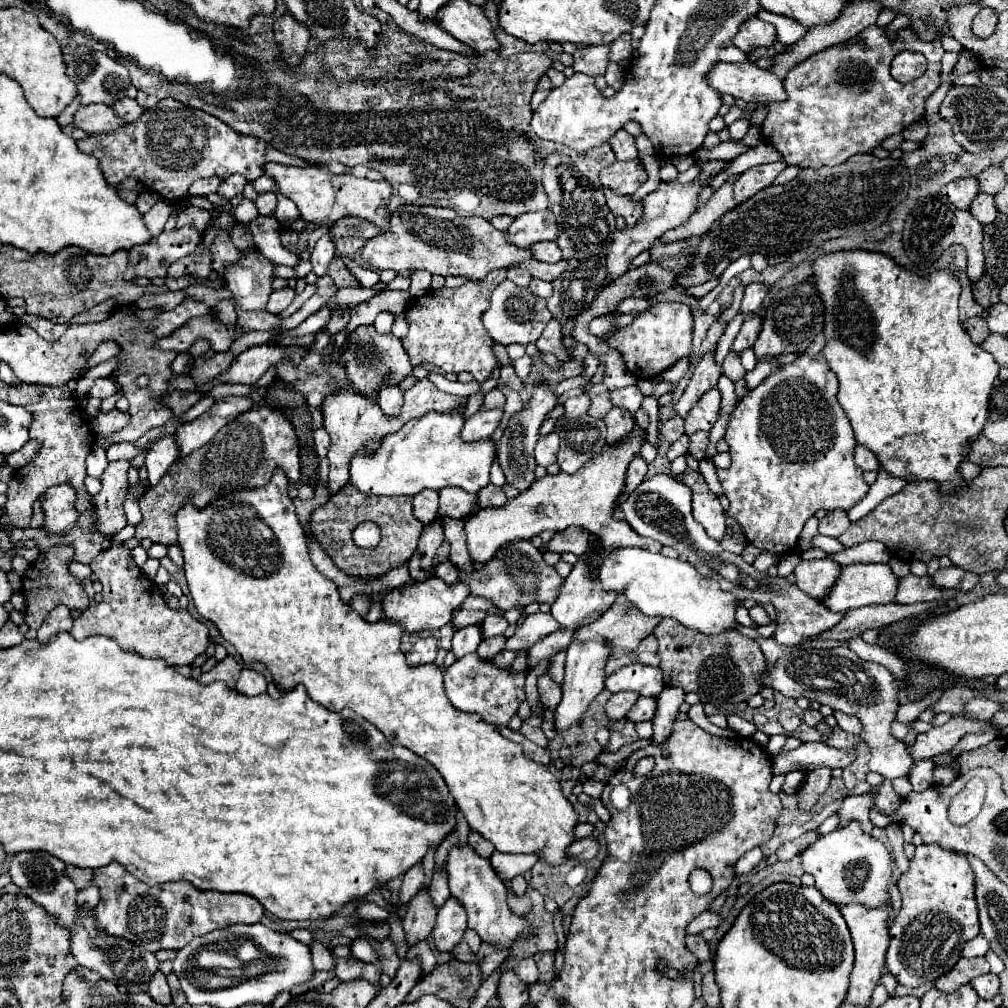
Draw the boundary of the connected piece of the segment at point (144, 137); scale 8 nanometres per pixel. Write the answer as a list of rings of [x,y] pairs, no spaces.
[[[162,99],[158,107],[144,111],[136,123],[128,123],[126,129],[118,129],[118,133],[102,133],[98,137],[90,135],[88,139],[78,141],[78,149],[100,161],[102,173],[110,185],[118,185],[122,179],[134,177],[170,203],[186,199],[188,187],[200,177],[226,179],[240,173],[248,181],[254,181],[264,175],[264,165],[270,161],[302,167],[312,165],[306,159],[280,153],[256,137],[242,137],[216,117],[182,105],[176,99]]]

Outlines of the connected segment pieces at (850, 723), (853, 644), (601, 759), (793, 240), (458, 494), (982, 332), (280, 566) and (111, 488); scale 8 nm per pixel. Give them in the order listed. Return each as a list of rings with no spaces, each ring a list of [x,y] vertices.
[[[836,711],[834,717],[836,717],[836,721],[838,721],[838,727],[842,727],[846,733],[856,733],[856,735],[858,735],[858,733],[862,731],[862,723],[860,723],[858,717],[846,715],[846,713],[842,713],[842,711]]]
[[[861,635],[852,637],[848,641],[848,647],[852,649],[864,661],[874,661],[874,663],[882,663],[888,669],[892,669],[892,673],[900,679],[904,679],[904,665],[894,657],[894,653],[888,653],[886,649],[882,649],[877,644],[867,644],[863,641]]]
[[[652,738],[650,739],[639,739],[638,741],[624,745],[616,753],[606,753],[603,751],[596,758],[596,763],[598,765],[606,766],[610,769],[620,768],[624,762],[629,758],[629,756],[638,749],[642,749],[652,743]]]
[[[868,153],[868,155],[852,157],[850,161],[842,163],[842,167],[840,165],[822,167],[818,171],[800,169],[798,177],[792,183],[778,187],[772,185],[768,189],[762,189],[760,193],[756,193],[742,205],[734,207],[730,213],[726,213],[718,221],[718,225],[714,225],[718,229],[712,229],[702,237],[702,243],[694,253],[694,261],[690,261],[682,273],[664,269],[658,263],[648,263],[638,269],[630,269],[630,273],[618,279],[616,285],[608,285],[606,289],[602,289],[602,293],[594,301],[596,313],[578,314],[572,335],[578,342],[586,345],[600,361],[608,365],[604,373],[604,385],[608,389],[622,389],[626,385],[632,385],[636,383],[636,377],[626,369],[622,355],[589,333],[588,325],[594,317],[614,311],[618,303],[628,297],[652,299],[674,285],[692,287],[708,279],[720,277],[724,269],[742,255],[752,255],[752,253],[762,253],[766,257],[788,255],[796,251],[796,245],[800,249],[810,245],[820,247],[824,241],[840,237],[848,229],[856,229],[856,231],[876,229],[886,221],[888,213],[906,197],[906,193],[908,193],[908,167],[902,159],[892,159],[892,157],[878,159]]]
[[[446,487],[440,491],[440,509],[436,513],[436,521],[442,525],[444,517],[450,519],[464,519],[472,505],[474,505],[474,495],[466,493],[464,489],[458,487]]]
[[[972,317],[970,321],[966,321],[964,323],[964,327],[966,327],[966,331],[968,331],[968,335],[972,337],[972,341],[974,343],[978,343],[978,345],[982,345],[984,343],[984,339],[990,335],[990,331],[988,331],[988,325],[986,325],[986,321],[980,317]]]
[[[280,469],[274,471],[274,475],[268,481],[268,485],[264,485],[262,489],[238,491],[230,499],[218,499],[218,501],[214,501],[212,505],[208,505],[204,509],[196,509],[192,505],[184,505],[178,511],[176,521],[178,521],[178,541],[180,541],[180,547],[182,547],[182,553],[184,553],[184,573],[186,573],[188,589],[192,593],[196,611],[206,621],[212,621],[218,627],[220,635],[240,653],[244,663],[264,663],[268,667],[268,671],[272,673],[274,683],[280,687],[280,691],[288,691],[288,689],[294,689],[296,685],[304,685],[308,695],[310,695],[310,699],[318,701],[328,711],[338,713],[344,707],[348,707],[354,713],[358,713],[360,717],[364,717],[366,721],[370,721],[374,727],[378,727],[392,745],[404,745],[410,751],[414,751],[416,755],[428,759],[440,771],[440,775],[444,777],[444,781],[446,781],[450,793],[454,795],[460,811],[464,813],[470,829],[480,833],[484,839],[488,839],[496,847],[496,851],[500,851],[500,853],[532,853],[532,855],[544,859],[548,865],[562,865],[562,863],[568,861],[568,857],[570,857],[568,847],[574,843],[574,827],[578,825],[578,813],[574,811],[572,803],[568,799],[564,799],[562,785],[560,785],[558,777],[554,773],[550,773],[546,765],[540,765],[540,763],[528,759],[524,755],[522,745],[508,741],[506,737],[502,737],[498,733],[498,729],[494,729],[490,725],[484,725],[482,717],[478,717],[474,713],[462,713],[462,711],[454,709],[454,705],[450,703],[450,699],[446,697],[446,691],[444,691],[442,671],[434,663],[422,665],[422,667],[410,667],[406,663],[406,657],[404,657],[402,649],[400,649],[400,639],[402,639],[402,633],[404,633],[400,625],[394,625],[392,621],[386,621],[386,619],[376,621],[376,623],[368,623],[354,609],[350,609],[348,605],[342,605],[342,599],[340,599],[340,593],[338,593],[338,587],[334,585],[334,581],[324,577],[314,567],[314,563],[310,559],[308,543],[306,543],[306,537],[304,537],[304,529],[302,529],[300,519],[296,515],[296,507],[294,507],[292,499],[288,497],[286,475]]]
[[[120,459],[112,461],[100,475],[102,491],[94,497],[94,531],[104,537],[112,537],[126,527],[122,497],[128,489],[129,468],[129,461]]]

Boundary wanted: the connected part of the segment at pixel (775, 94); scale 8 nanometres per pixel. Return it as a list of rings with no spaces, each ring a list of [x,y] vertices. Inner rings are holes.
[[[718,63],[710,71],[710,85],[724,95],[732,95],[742,101],[752,101],[756,105],[768,105],[772,101],[784,101],[786,89],[784,81],[772,71],[764,71],[754,63],[746,65],[726,65]]]

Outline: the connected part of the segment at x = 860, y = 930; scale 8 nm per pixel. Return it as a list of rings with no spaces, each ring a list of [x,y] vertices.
[[[846,905],[846,909],[840,909],[840,913],[846,919],[848,929],[852,933],[854,951],[856,951],[854,969],[850,975],[850,989],[848,989],[848,997],[846,997],[846,1001],[852,1005],[860,1005],[860,1007],[870,1005],[872,991],[878,985],[878,979],[886,967],[884,961],[886,961],[886,949],[890,943],[886,919],[888,919],[890,911],[892,911],[892,905],[886,905],[886,909],[866,909],[864,905]]]

